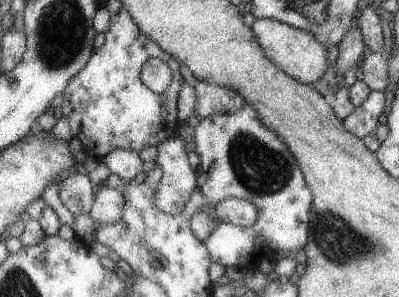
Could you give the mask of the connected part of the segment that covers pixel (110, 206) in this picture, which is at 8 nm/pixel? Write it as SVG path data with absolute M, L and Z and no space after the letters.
M104 185L97 193L90 211L90 217L98 225L117 223L123 217L126 207L124 185L113 188Z

